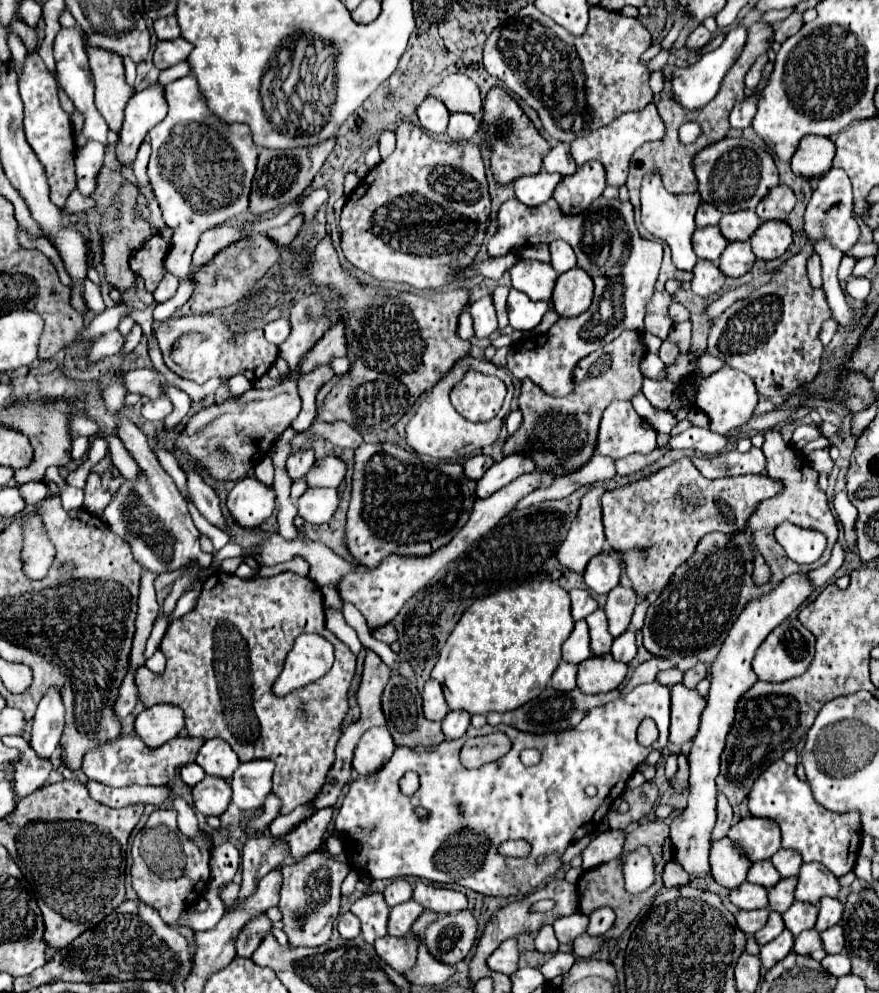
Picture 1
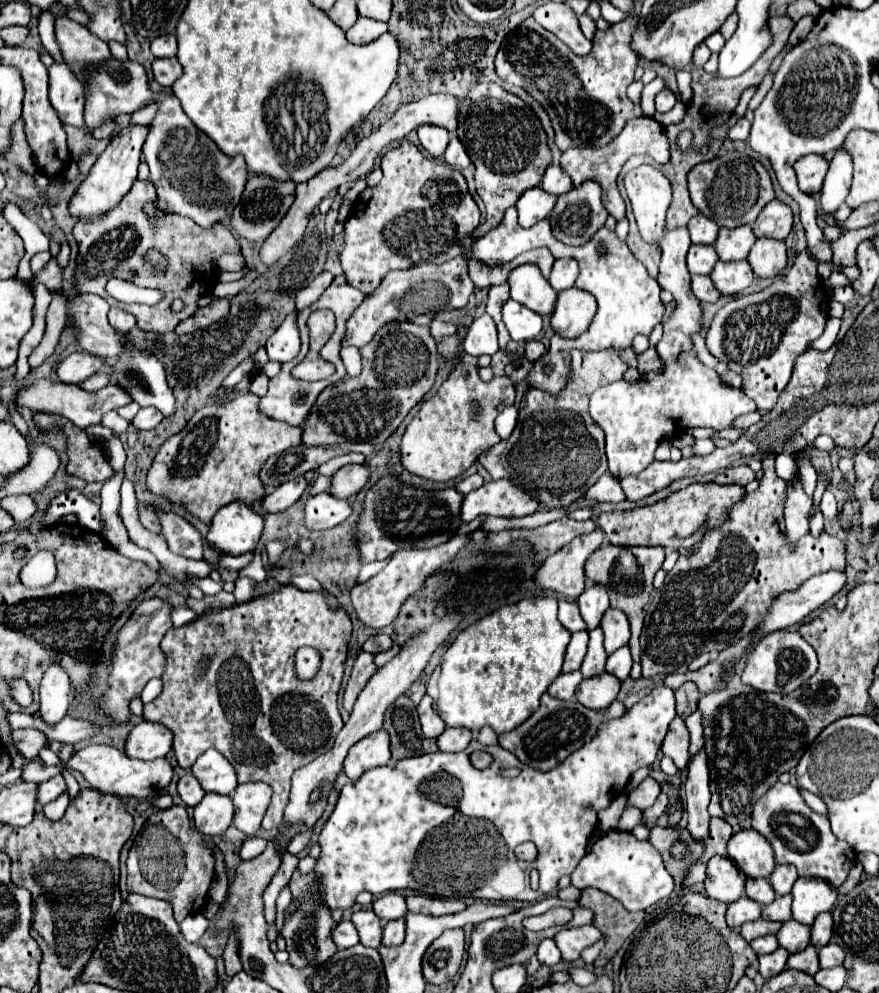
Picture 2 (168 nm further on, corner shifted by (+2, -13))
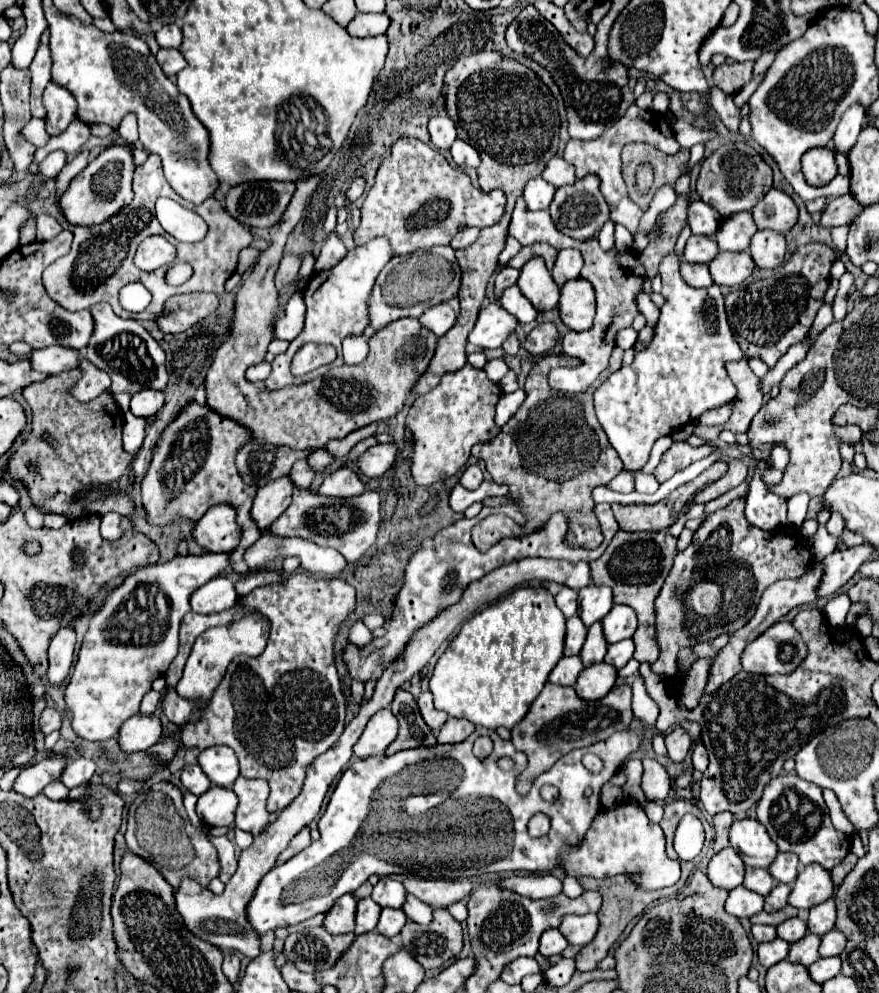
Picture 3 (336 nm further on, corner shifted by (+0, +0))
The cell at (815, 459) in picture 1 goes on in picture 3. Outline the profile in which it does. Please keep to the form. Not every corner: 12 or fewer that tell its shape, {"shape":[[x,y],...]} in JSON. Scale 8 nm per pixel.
{"shape":[[838,512],[830,516],[826,530],[830,536],[842,536],[844,520]]}

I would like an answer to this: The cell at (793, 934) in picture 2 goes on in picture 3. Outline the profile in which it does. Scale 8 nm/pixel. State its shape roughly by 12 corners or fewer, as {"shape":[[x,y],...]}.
{"shape":[[790,918],[776,928],[788,944],[806,934],[806,922]]}

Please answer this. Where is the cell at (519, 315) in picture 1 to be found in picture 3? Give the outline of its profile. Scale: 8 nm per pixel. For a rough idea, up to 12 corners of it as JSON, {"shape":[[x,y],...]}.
{"shape":[[518,286],[504,288],[500,306],[520,324],[534,322],[538,312]]}

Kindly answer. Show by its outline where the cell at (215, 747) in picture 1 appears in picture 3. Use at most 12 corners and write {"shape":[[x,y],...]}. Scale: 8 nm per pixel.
{"shape":[[228,746],[202,750],[198,764],[214,786],[232,788],[238,760]]}

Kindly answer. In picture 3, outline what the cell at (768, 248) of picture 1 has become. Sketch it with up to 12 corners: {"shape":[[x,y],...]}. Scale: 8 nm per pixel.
{"shape":[[758,230],[750,254],[758,268],[780,266],[784,234]]}

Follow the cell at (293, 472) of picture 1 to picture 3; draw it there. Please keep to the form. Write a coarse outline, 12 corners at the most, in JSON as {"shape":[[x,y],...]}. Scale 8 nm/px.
{"shape":[[292,480],[258,490],[250,516],[266,530],[292,502]]}

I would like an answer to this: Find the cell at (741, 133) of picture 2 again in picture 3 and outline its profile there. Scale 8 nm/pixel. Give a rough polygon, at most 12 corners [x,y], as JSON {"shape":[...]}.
{"shape":[[712,90],[712,108],[730,132],[738,132],[740,110],[732,96]]}

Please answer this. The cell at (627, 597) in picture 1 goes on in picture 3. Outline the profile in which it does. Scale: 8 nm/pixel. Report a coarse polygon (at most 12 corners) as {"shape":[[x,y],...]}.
{"shape":[[614,606],[602,618],[608,644],[632,638],[636,612]]}

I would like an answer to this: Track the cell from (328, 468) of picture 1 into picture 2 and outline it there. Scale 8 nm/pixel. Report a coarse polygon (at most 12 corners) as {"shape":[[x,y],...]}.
{"shape":[[344,465],[330,477],[332,493],[348,499],[362,489],[370,469]]}

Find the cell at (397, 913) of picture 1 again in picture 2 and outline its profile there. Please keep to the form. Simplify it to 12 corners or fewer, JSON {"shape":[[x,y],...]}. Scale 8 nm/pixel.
{"shape":[[388,921],[384,925],[382,945],[400,945],[404,941],[406,921]]}

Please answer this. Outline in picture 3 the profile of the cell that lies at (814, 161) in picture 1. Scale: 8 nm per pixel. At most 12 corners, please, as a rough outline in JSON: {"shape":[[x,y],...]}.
{"shape":[[812,148],[802,156],[810,186],[826,186],[836,174],[834,152]]}

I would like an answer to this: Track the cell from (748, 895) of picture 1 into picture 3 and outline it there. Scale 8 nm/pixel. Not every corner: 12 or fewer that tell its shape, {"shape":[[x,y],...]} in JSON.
{"shape":[[746,886],[734,888],[726,912],[752,918],[762,912],[764,898]]}

